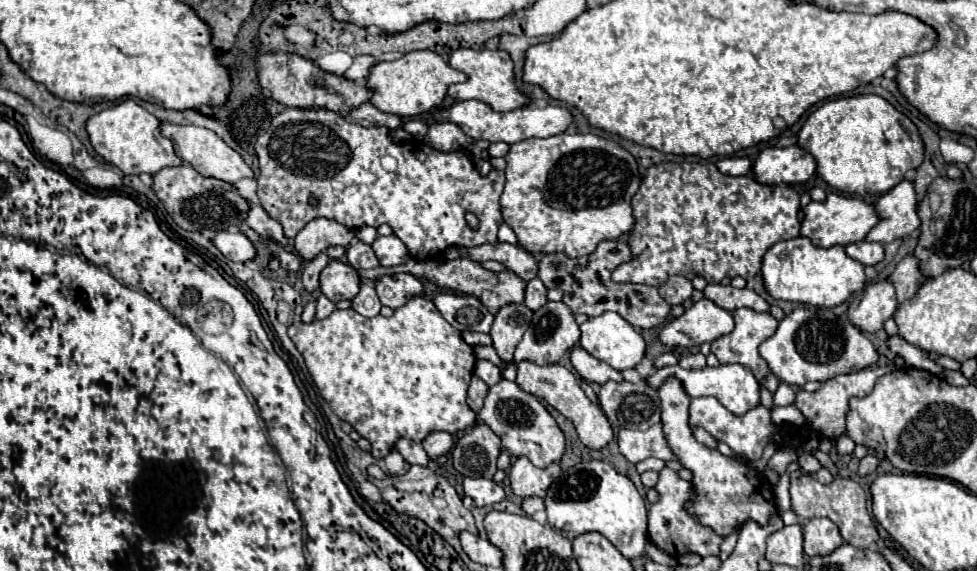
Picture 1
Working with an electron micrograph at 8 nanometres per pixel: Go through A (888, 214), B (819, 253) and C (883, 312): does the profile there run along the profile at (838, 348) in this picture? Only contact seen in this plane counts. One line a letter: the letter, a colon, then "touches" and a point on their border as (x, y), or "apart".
A: apart
B: touches (818, 306)
C: touches (856, 325)

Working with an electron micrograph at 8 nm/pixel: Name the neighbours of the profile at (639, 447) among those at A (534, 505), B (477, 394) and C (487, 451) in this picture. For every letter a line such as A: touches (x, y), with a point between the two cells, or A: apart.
A: apart
B: apart
C: apart

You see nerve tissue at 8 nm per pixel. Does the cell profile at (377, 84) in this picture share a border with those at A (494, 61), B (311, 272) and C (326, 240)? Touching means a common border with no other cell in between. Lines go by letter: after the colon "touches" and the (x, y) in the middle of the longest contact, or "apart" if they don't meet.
A: touches (459, 71)
B: apart
C: apart

